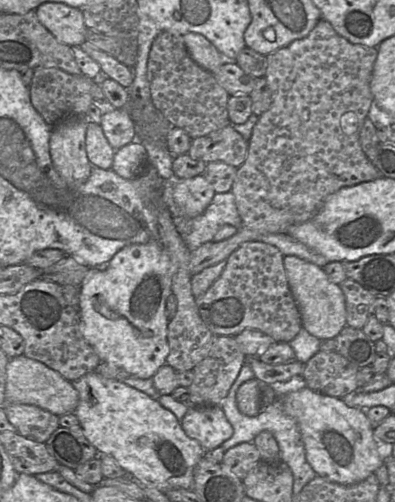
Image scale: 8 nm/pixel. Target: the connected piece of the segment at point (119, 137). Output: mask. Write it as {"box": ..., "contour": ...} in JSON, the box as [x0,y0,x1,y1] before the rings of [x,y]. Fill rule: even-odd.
{"box":[100,108,136,150],"contour":[[[115,108],[105,112],[102,115],[100,126],[115,150],[136,140],[134,121],[125,109]]]}

